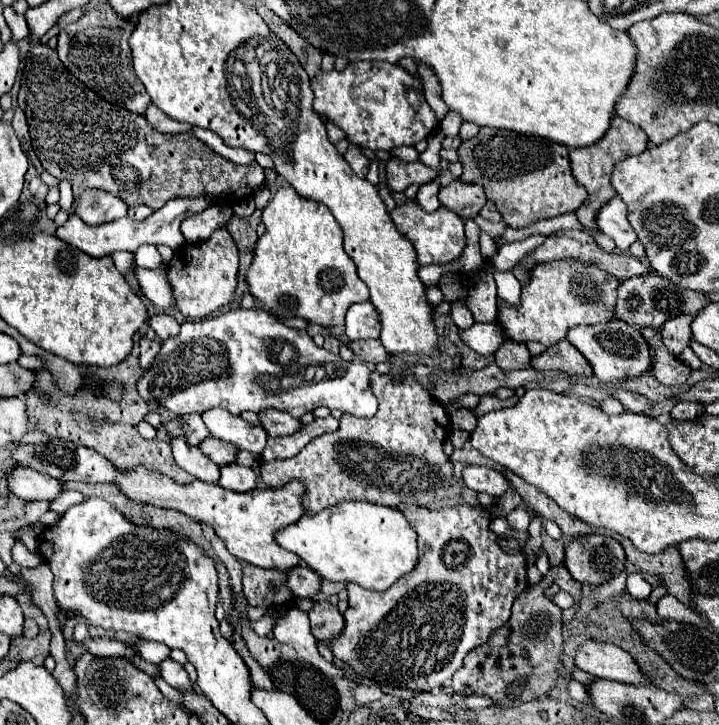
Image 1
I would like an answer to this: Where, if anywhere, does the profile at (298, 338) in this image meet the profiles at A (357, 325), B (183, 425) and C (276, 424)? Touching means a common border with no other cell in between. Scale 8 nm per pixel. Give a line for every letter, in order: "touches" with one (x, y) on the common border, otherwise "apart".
A: apart
B: touches (189, 413)
C: touches (281, 411)

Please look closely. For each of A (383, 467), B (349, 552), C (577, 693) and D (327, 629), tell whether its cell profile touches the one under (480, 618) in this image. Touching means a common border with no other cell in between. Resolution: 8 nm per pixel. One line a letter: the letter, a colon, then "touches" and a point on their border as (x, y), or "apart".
A: touches (418, 505)
B: touches (402, 575)
C: apart
D: touches (341, 630)

